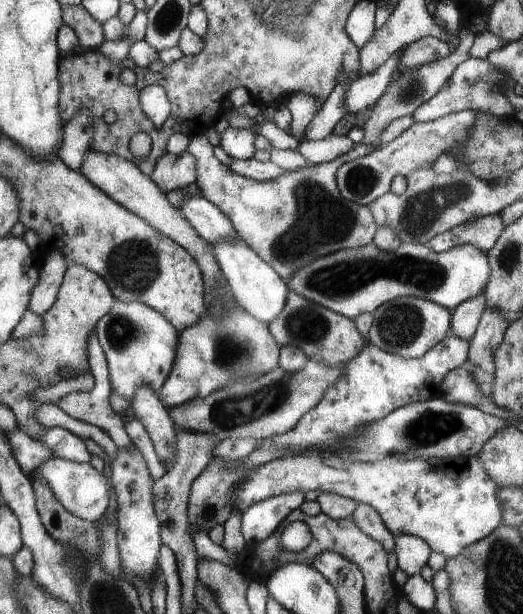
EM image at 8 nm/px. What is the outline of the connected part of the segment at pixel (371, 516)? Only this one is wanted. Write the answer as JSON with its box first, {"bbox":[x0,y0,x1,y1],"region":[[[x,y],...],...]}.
{"bbox":[351,502,396,553],"region":[[[359,502],[357,509],[352,513],[351,517],[357,521],[358,526],[367,535],[382,543],[387,553],[394,551],[396,537],[386,528],[379,512],[372,505]]]}

